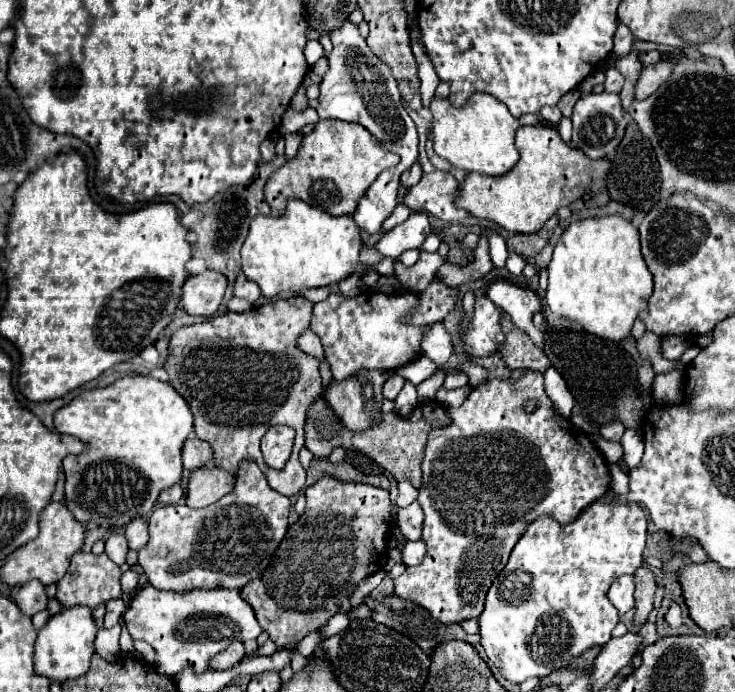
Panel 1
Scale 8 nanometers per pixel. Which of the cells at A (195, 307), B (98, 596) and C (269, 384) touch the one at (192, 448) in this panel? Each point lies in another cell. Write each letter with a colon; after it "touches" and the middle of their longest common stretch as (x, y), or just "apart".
A: apart
B: apart
C: touches (207, 443)

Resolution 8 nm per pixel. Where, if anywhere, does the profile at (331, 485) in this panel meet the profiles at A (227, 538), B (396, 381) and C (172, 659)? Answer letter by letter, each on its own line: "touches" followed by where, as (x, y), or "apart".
A: touches (269, 562)
B: apart
C: touches (252, 608)

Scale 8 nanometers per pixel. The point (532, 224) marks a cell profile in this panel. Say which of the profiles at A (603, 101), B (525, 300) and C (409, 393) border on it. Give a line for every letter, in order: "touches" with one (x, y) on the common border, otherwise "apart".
A: touches (585, 154)
B: apart
C: apart

